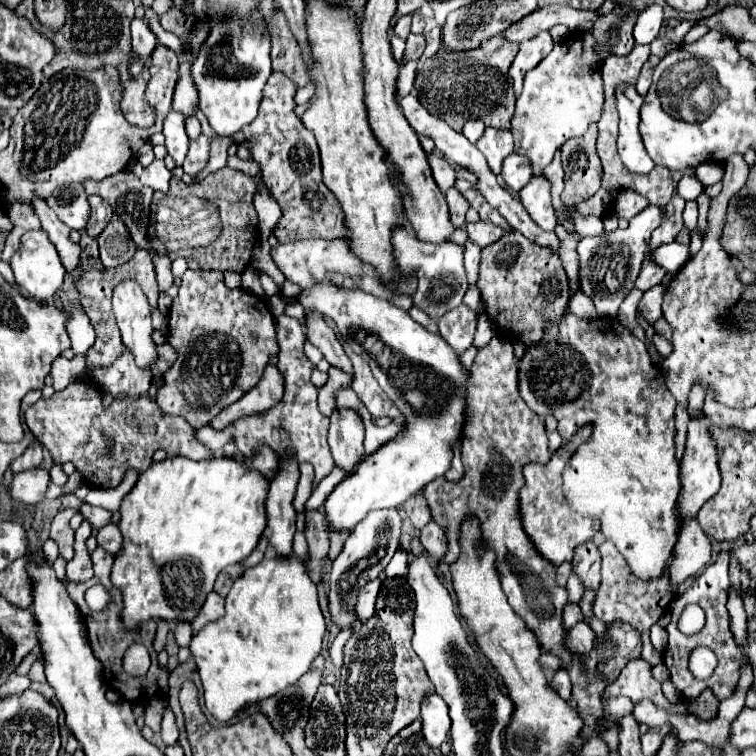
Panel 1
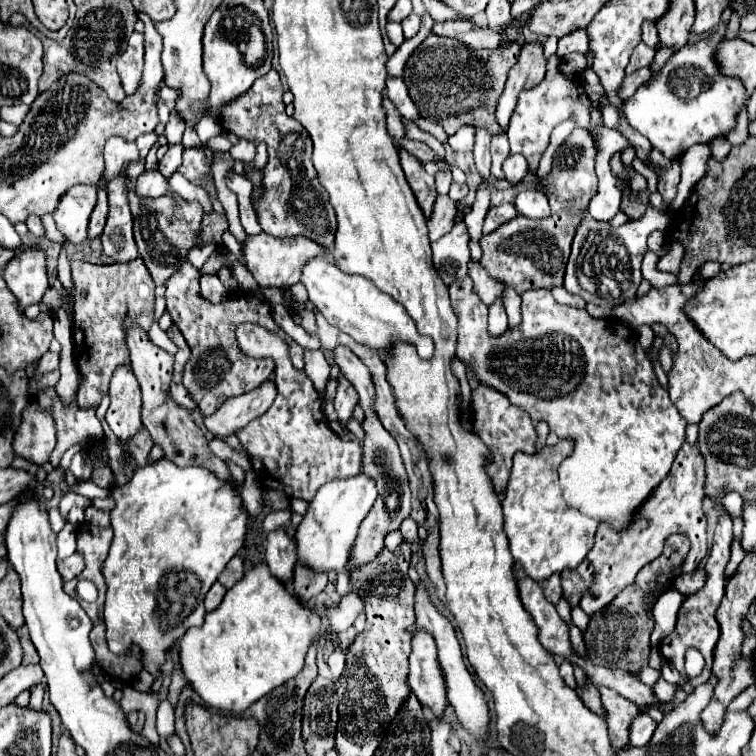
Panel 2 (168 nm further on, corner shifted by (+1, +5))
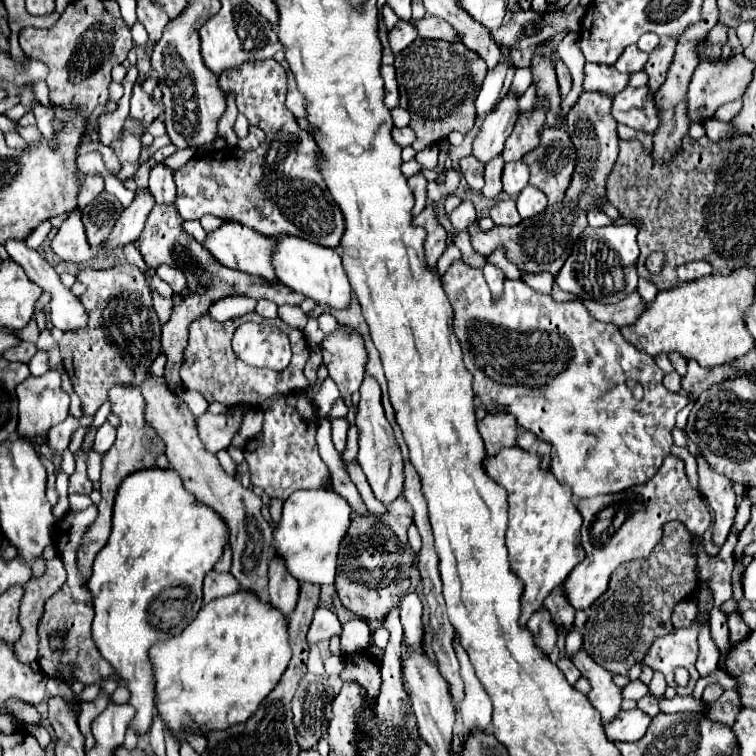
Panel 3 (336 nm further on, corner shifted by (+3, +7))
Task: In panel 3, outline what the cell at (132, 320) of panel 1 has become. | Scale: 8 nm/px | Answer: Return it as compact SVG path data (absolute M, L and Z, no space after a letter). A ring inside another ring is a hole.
M148 374L140 390L146 400L146 420L164 440L170 468L180 474L184 488L192 492L198 500L202 500L202 504L208 504L216 514L220 514L220 518L228 526L228 544L232 548L230 574L240 582L242 590L264 598L268 586L268 564L272 560L272 526L260 514L262 500L252 490L248 492L234 476L228 476L222 470L218 458L204 448L198 438L192 412L184 402L180 408L180 400L168 392L168 384L164 378Z

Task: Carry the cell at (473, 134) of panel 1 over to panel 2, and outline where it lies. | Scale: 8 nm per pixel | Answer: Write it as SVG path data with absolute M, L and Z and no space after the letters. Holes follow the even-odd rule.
M462 126L454 136L448 138L448 144L456 152L470 152L474 148L474 132L476 132L476 126Z

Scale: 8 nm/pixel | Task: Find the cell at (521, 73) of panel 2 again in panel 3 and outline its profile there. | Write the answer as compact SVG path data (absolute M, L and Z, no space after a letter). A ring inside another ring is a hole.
M508 94L496 104L496 110L486 116L484 124L480 126L480 132L472 144L472 154L482 164L488 164L488 160L496 158L504 150L504 142L518 120L516 106L518 98Z

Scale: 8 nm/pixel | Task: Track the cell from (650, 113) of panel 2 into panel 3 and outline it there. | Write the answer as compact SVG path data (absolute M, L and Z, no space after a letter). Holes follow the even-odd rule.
M624 88L614 96L612 116L634 130L642 132L654 132L660 124L656 114L654 96L648 92L648 88Z

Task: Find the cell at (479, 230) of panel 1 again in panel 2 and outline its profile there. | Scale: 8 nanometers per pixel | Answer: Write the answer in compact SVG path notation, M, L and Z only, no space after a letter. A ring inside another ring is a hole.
M500 204L500 206L492 206L486 214L486 220L484 220L484 234L490 234L494 232L498 226L502 226L504 222L512 220L516 216L516 208L514 204Z

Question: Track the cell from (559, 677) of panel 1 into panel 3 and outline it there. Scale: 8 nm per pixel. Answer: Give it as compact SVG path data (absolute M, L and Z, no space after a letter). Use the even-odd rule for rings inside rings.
M562 658L562 660L558 660L556 666L562 670L562 674L566 676L568 684L574 684L574 682L580 678L580 672L574 668L574 664L570 662L570 658Z

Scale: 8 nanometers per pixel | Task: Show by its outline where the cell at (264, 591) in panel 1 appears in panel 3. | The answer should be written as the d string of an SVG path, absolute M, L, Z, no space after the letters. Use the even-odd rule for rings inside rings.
M238 590L232 596L204 604L196 620L190 622L180 636L150 648L150 660L154 666L154 700L166 730L178 740L186 740L186 734L206 736L212 730L224 730L248 720L260 702L274 690L290 662L288 620L252 592Z

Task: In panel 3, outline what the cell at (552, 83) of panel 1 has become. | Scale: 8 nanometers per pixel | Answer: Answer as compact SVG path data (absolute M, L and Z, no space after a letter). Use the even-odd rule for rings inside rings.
M536 106L532 112L522 114L512 130L512 134L506 140L504 146L504 162L516 162L522 160L522 156L530 150L534 150L540 144L538 132L544 128L544 118L546 118L546 108Z

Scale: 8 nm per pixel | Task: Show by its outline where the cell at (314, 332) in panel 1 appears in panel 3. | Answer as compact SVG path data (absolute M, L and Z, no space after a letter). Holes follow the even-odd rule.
M364 376L364 382L360 386L360 404L358 404L358 414L356 414L356 426L360 430L360 452L358 452L358 464L362 466L374 496L382 504L394 502L402 494L404 486L404 466L402 466L402 456L400 448L394 440L392 426L386 420L382 402L380 402L380 386L372 376Z

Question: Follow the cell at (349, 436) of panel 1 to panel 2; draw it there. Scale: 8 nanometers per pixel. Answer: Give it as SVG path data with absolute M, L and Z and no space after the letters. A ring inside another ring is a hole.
M340 376L340 386L338 386L338 392L334 398L334 408L336 408L336 414L338 414L340 424L344 428L348 426L356 404L358 404L358 392L354 390L354 386L344 376Z

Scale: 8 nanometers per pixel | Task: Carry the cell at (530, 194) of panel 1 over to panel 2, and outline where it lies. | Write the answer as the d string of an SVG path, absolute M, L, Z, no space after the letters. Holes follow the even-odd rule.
M536 188L530 190L522 190L516 198L516 210L526 216L526 218L534 218L534 220L542 220L550 216L550 206L548 206L548 198L538 192Z

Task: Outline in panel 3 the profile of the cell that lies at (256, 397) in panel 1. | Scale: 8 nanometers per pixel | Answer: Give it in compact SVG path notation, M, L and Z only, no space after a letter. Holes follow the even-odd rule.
M234 408L234 414L228 416L216 416L206 412L196 418L196 430L200 440L204 440L208 452L216 454L218 450L224 450L230 444L240 422L242 422L240 408Z

